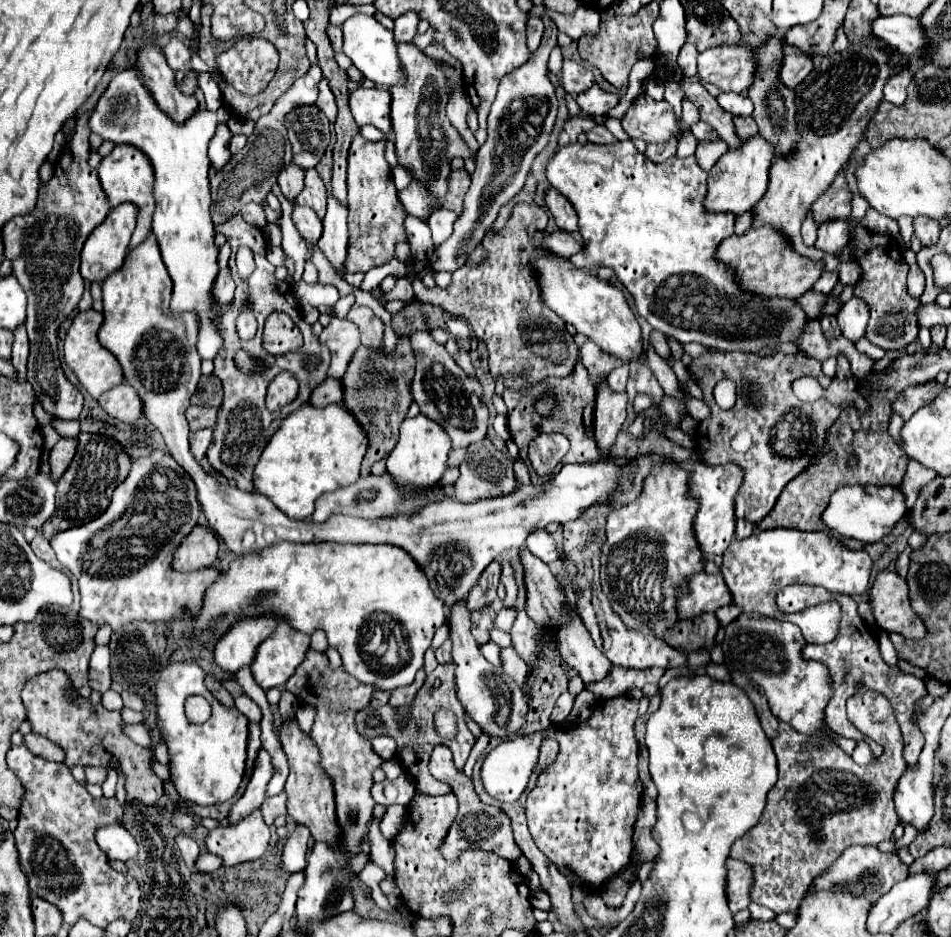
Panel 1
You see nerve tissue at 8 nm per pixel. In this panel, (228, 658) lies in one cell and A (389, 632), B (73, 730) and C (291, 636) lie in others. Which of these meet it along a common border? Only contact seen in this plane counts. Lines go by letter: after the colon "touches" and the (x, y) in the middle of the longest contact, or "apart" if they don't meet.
A: touches (247, 618)
B: apart
C: touches (258, 647)

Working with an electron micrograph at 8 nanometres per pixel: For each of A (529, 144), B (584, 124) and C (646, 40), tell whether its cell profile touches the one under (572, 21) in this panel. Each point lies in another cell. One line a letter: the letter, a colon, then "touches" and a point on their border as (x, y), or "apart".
A: touches (553, 21)
B: apart
C: touches (591, 32)

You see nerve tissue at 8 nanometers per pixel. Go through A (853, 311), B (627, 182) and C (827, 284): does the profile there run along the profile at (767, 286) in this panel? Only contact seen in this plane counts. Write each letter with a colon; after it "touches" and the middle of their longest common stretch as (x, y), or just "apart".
A: apart
B: touches (736, 279)
C: touches (817, 280)

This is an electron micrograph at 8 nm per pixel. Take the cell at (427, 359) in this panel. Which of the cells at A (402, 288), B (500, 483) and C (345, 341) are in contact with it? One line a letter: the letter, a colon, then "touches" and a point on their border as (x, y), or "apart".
A: apart
B: touches (475, 441)
C: apart

